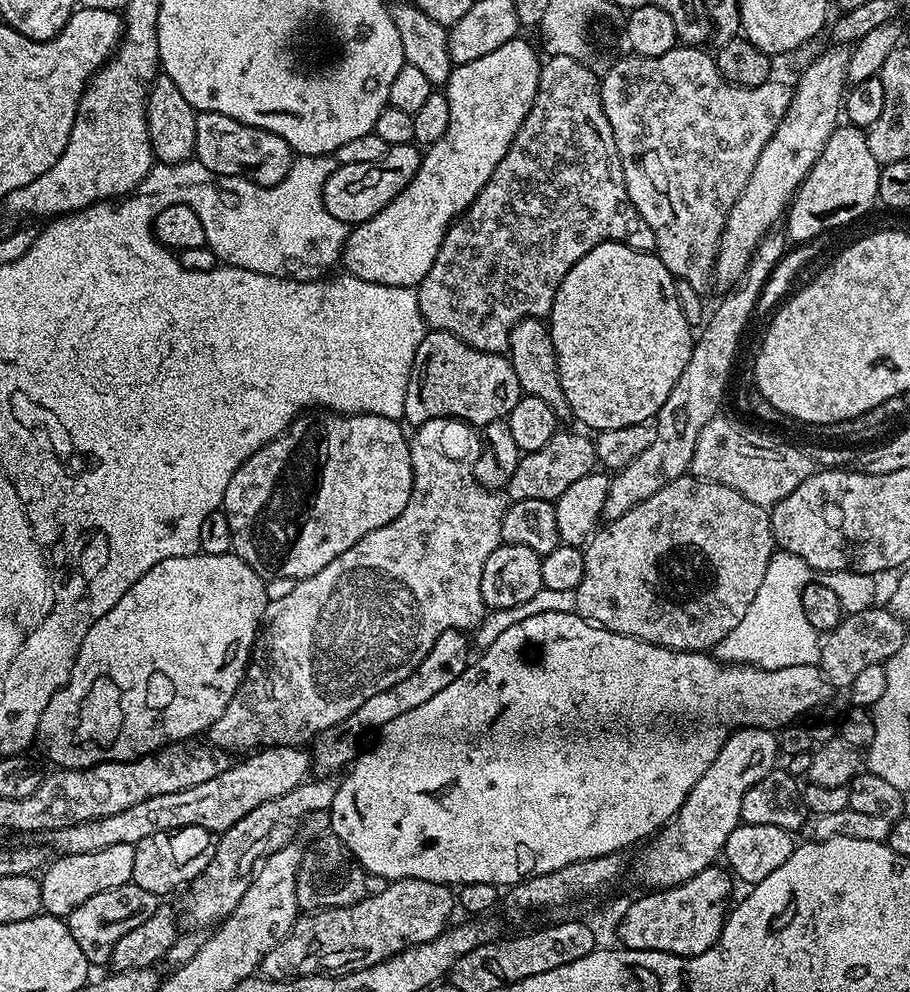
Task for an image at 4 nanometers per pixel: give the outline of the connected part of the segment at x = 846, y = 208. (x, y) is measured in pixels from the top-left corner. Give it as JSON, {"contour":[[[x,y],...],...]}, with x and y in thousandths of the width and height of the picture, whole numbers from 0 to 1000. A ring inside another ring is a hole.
{"contour":[[[933,124],[920,127],[916,135],[912,135],[908,147],[903,147],[899,163],[895,163],[864,211],[865,241],[870,244],[892,243],[904,239],[904,234],[913,230],[936,226],[944,218],[952,217],[958,205],[962,207],[965,202],[968,168],[960,155],[956,155],[951,130],[940,129]]]}

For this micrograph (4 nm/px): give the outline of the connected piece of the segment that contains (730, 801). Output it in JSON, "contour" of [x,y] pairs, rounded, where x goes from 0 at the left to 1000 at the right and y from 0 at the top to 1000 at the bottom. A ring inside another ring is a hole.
{"contour":[[[813,734],[803,739],[789,756],[789,764],[780,768],[780,776],[763,788],[763,796],[743,822],[702,856],[699,868],[693,868],[692,883],[708,897],[740,895],[754,885],[763,885],[771,877],[784,874],[792,866],[798,845],[814,831],[815,804],[829,788],[837,788],[842,780],[854,773],[855,742],[846,734]],[[708,855],[708,856],[707,856]],[[788,866],[788,867],[787,867]]]}

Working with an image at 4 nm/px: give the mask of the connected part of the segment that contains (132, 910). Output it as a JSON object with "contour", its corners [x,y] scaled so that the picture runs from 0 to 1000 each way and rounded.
{"contour":[[[146,890],[135,891],[125,893],[125,897],[112,897],[112,901],[103,901],[103,905],[95,905],[90,913],[86,913],[73,924],[73,930],[77,942],[81,942],[81,950],[86,950],[90,962],[95,962],[98,973],[118,973],[131,948],[142,938],[156,933],[156,929],[169,921],[173,913],[174,904],[165,901],[165,897],[156,897],[156,893]]]}

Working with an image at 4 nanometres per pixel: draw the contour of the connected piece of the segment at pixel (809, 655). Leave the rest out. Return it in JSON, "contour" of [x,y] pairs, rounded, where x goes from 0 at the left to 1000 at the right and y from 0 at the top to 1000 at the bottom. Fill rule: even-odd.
{"contour":[[[860,554],[849,555],[842,580],[833,590],[833,599],[820,615],[815,627],[793,643],[785,654],[788,665],[802,669],[825,669],[829,673],[855,675],[864,671],[900,670],[902,638],[890,631],[881,615],[881,595],[893,588],[892,572],[881,563]]]}

